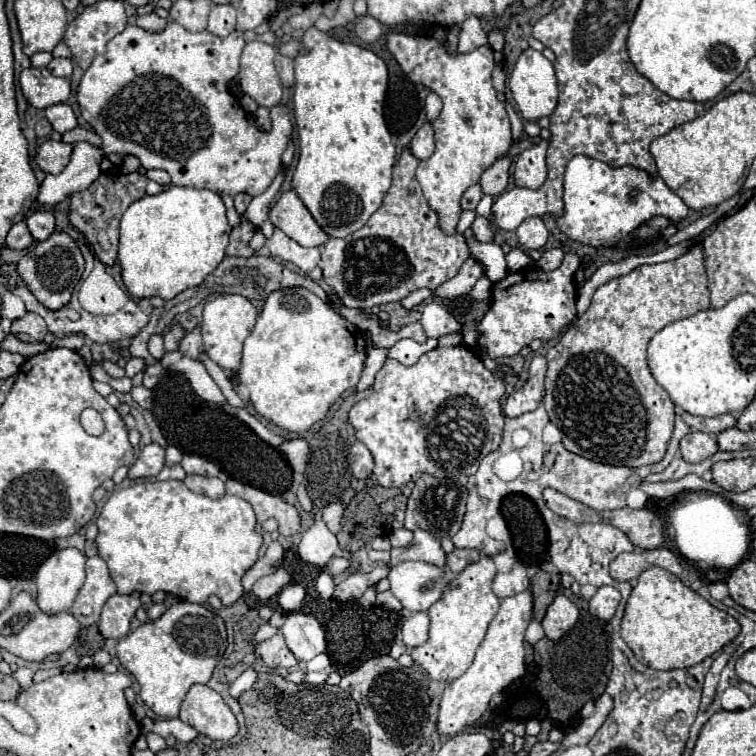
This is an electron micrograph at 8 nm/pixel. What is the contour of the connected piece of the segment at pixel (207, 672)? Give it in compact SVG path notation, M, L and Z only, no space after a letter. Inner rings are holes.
M188 600L172 604L160 618L140 624L116 646L120 664L140 684L142 702L160 718L176 718L192 684L206 684L226 650L224 620L210 608Z

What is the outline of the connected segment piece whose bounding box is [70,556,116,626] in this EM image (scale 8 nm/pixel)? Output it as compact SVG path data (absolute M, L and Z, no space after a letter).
M100 556L86 560L86 582L70 608L82 626L92 626L100 618L104 602L116 594L116 586L108 574L108 566Z

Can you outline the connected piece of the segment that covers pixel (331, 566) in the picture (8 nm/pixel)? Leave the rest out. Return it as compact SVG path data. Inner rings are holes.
M334 556L334 558L330 558L330 560L328 560L328 564L322 568L322 572L330 574L332 578L336 578L336 576L340 576L340 574L344 574L344 572L346 572L348 564L350 564L350 562L348 562L346 558L342 558L342 556Z

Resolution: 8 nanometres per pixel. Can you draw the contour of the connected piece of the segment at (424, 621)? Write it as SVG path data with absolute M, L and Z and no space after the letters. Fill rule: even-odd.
M414 612L402 624L402 640L408 648L416 648L416 646L422 646L426 638L428 638L428 614Z

